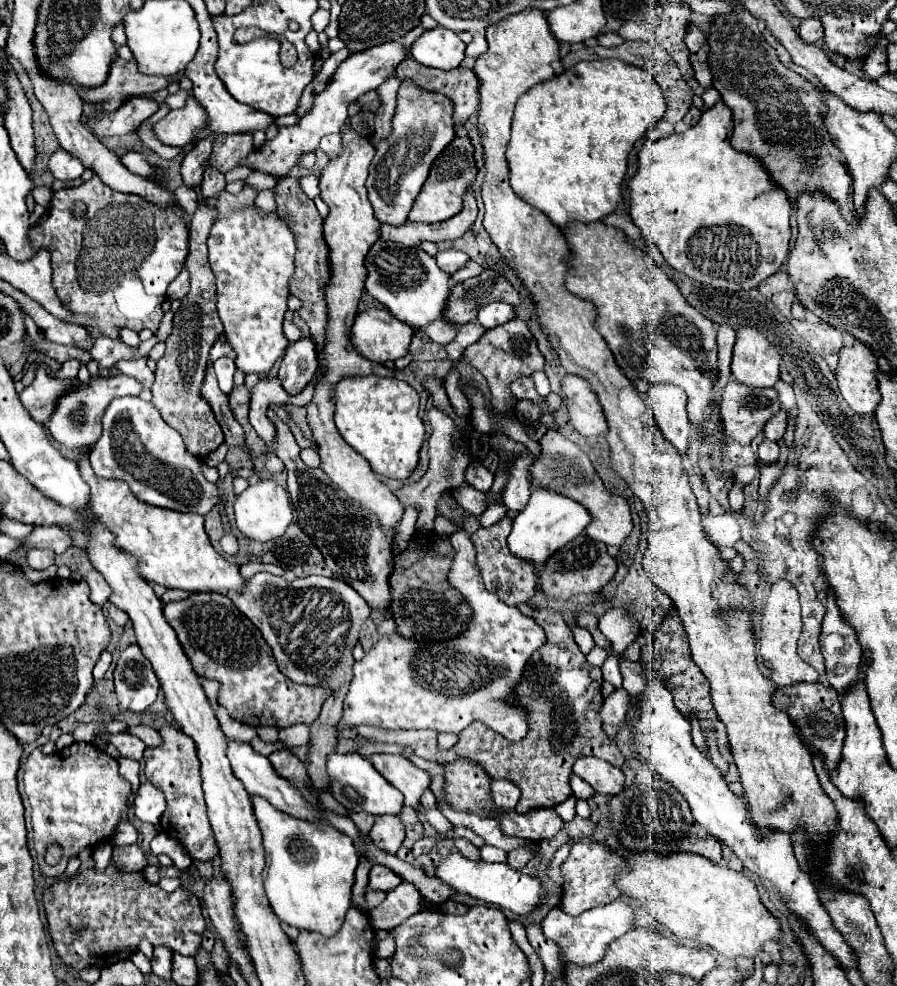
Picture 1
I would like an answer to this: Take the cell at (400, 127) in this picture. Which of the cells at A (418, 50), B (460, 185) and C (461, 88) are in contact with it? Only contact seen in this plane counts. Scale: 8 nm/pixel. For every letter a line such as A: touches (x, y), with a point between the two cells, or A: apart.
A: apart
B: touches (429, 173)
C: touches (436, 92)

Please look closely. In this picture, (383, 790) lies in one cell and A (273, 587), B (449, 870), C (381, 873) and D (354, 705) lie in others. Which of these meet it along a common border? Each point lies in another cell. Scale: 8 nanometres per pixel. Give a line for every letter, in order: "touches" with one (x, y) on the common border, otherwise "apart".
A: touches (327, 771)
B: apart
C: apart
D: apart

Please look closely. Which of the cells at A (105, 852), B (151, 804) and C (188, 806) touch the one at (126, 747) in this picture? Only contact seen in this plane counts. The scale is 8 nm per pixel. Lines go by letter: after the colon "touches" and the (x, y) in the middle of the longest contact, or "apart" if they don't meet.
A: apart
B: apart
C: touches (142, 754)

